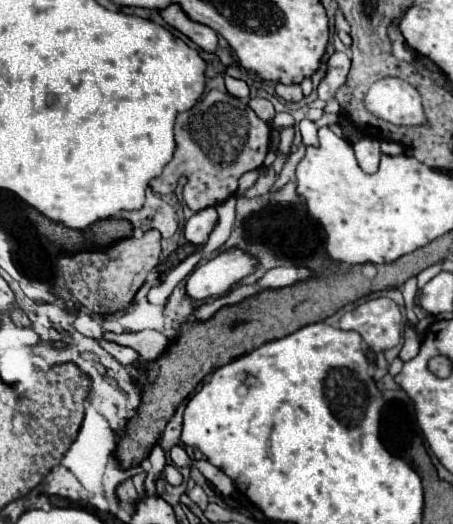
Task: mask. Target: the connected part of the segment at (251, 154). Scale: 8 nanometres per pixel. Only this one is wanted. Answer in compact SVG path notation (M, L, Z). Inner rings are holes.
M213 89L209 91L209 109L193 107L191 111L177 115L175 155L165 165L163 173L151 181L151 189L159 195L173 193L179 177L183 175L189 177L191 189L195 191L195 211L217 207L237 191L237 183L243 173L263 165L263 159L269 149L269 135L269 125L261 121L249 105L241 103L237 97L231 97L229 93ZM211 107L217 107L213 109L213 115Z

